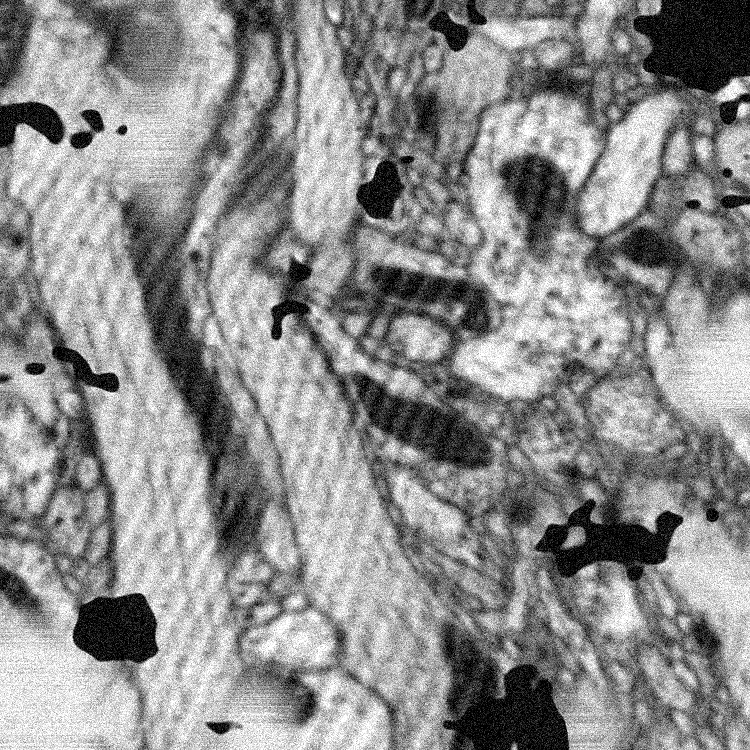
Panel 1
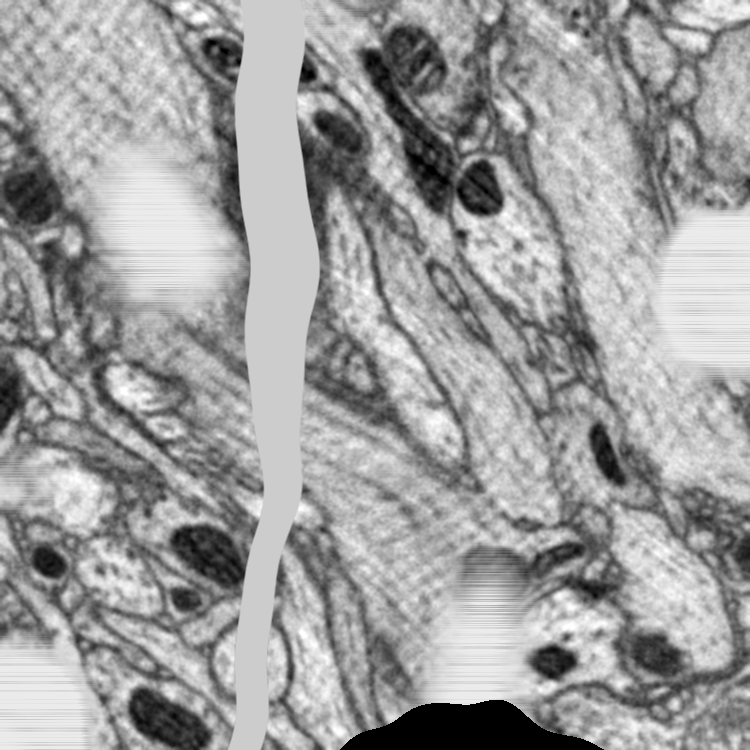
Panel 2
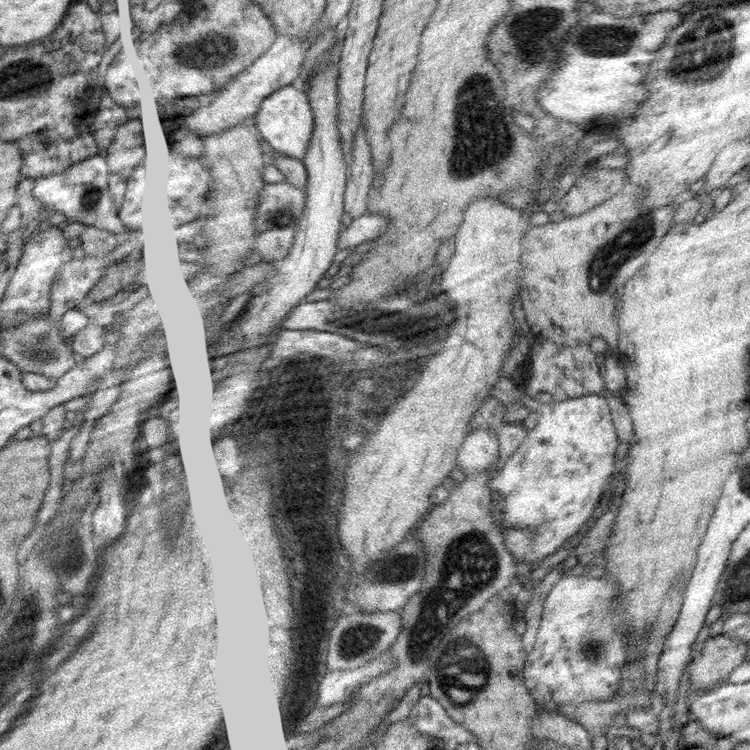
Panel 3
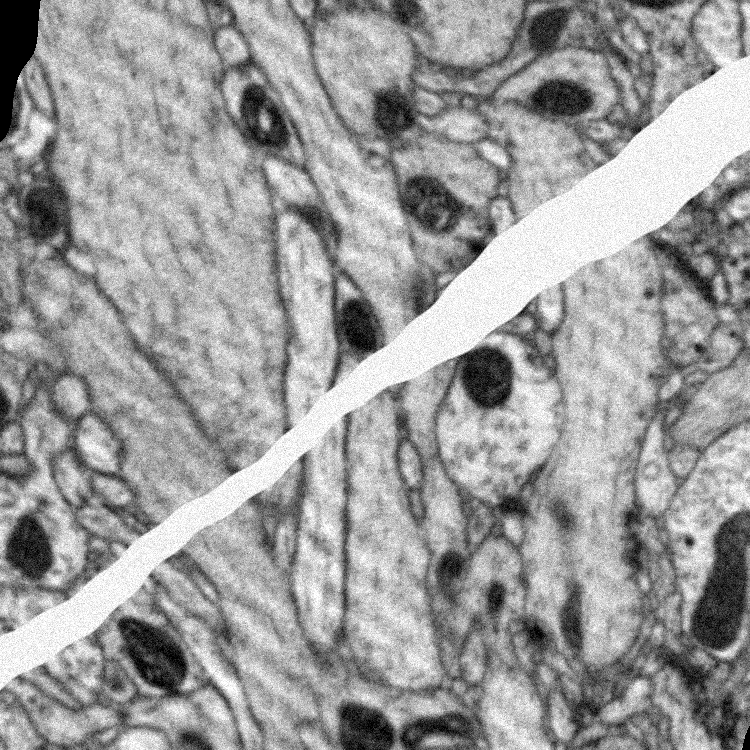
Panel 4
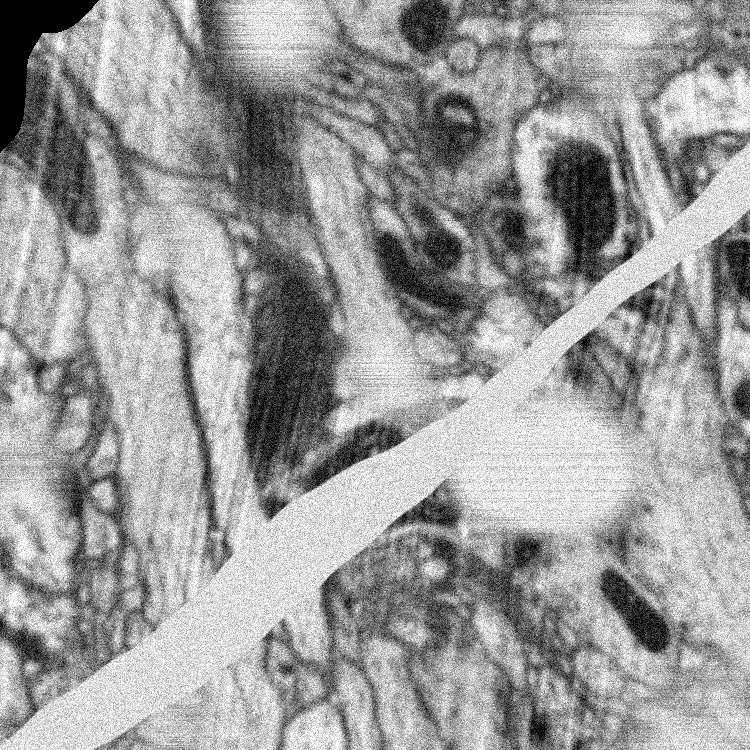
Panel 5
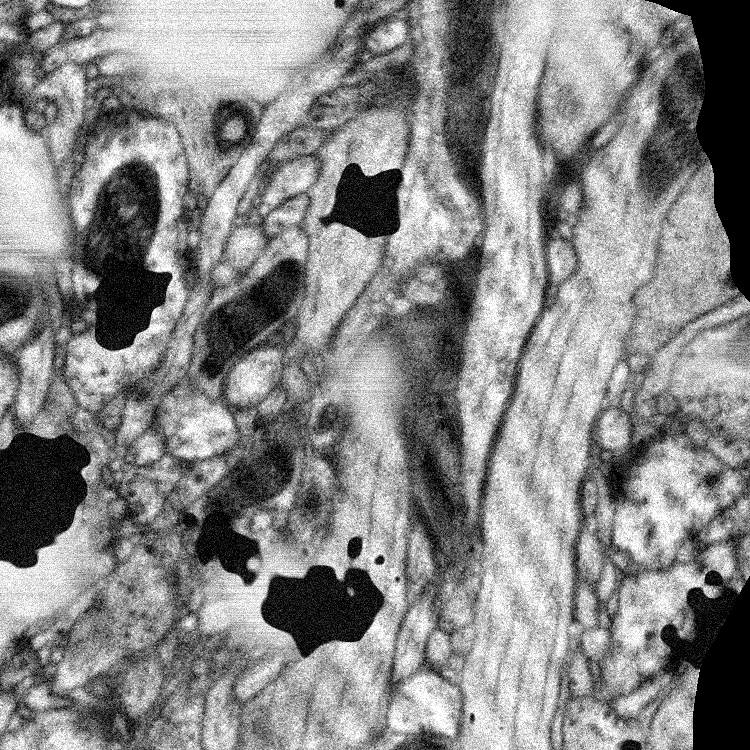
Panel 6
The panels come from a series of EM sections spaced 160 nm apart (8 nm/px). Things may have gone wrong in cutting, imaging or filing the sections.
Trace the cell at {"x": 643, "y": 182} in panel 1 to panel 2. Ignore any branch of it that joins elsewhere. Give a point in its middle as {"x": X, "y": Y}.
{"x": 715, "y": 8}

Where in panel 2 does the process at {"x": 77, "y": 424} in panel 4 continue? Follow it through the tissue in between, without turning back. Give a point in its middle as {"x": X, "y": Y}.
{"x": 128, "y": 387}

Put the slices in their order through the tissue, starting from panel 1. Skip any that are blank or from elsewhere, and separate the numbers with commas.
1, 6, 5, 3, 2, 4

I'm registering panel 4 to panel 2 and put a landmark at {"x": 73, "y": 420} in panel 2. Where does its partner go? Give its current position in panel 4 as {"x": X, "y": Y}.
{"x": 48, "y": 470}

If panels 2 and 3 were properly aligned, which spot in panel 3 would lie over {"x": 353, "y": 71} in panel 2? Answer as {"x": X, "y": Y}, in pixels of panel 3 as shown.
{"x": 402, "y": 639}

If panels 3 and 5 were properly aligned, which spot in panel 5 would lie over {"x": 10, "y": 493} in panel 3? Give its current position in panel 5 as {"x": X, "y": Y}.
{"x": 49, "y": 313}

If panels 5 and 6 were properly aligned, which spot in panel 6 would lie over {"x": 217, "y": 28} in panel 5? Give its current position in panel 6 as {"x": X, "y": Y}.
{"x": 486, "y": 61}

